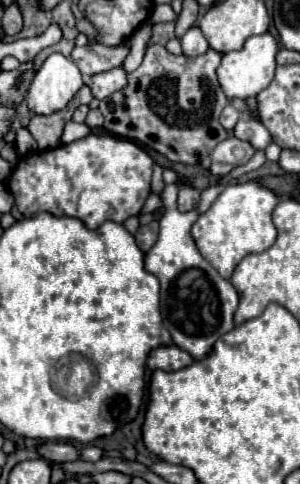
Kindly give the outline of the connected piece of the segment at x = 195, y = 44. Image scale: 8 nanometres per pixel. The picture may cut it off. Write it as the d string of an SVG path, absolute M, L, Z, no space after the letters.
M191 27L183 37L181 37L181 47L183 47L183 53L187 57L197 57L197 55L203 55L207 49L209 49L209 43L207 39L203 37L201 29L199 27Z

